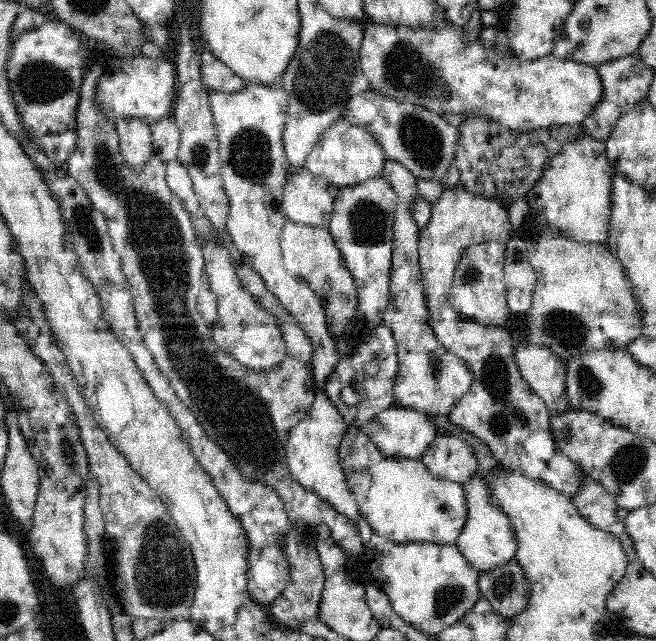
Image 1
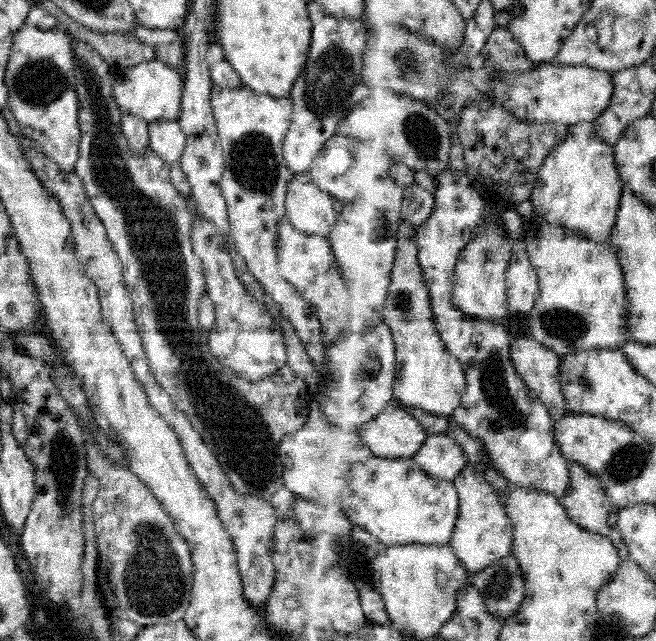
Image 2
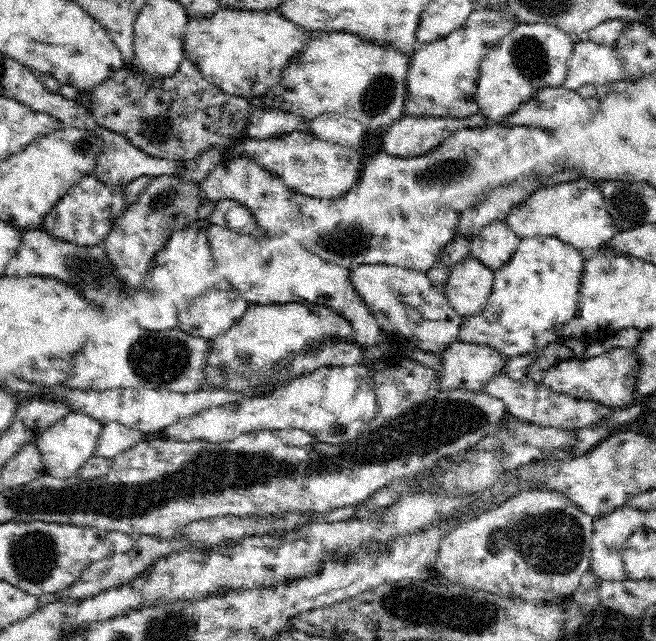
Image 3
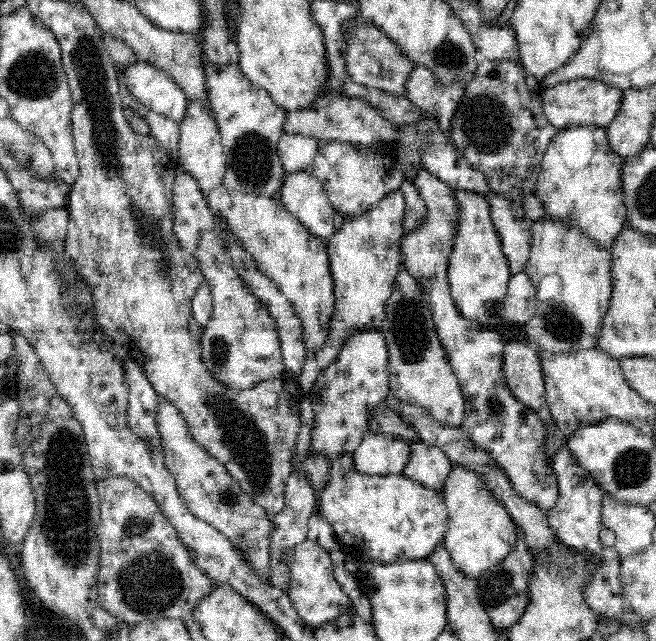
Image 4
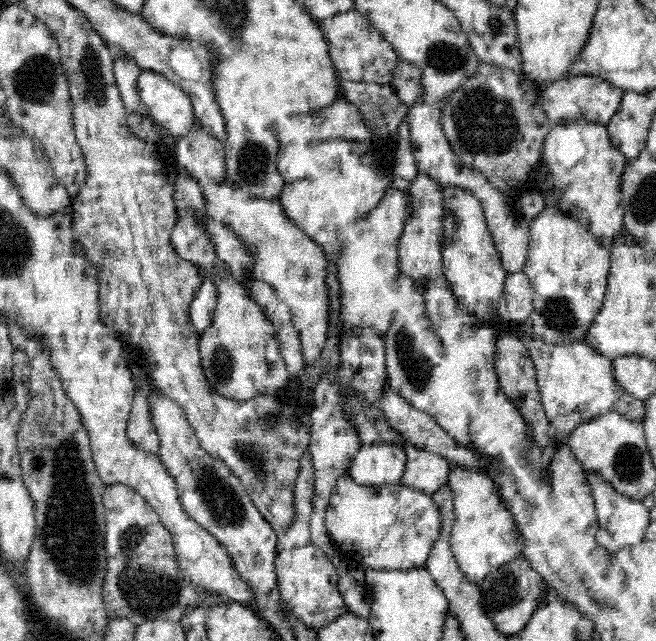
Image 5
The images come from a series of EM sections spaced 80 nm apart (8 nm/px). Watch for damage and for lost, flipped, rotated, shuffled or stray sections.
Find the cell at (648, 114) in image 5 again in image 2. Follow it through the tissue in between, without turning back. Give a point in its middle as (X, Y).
(636, 88)

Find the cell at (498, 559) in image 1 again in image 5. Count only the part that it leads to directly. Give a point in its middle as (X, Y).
(485, 536)

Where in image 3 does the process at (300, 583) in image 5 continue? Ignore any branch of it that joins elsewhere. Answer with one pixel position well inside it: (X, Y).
(612, 378)

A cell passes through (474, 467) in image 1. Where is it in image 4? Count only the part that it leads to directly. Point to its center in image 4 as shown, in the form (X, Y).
(429, 465)

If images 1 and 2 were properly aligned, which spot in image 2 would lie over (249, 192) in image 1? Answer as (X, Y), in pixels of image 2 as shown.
(251, 196)

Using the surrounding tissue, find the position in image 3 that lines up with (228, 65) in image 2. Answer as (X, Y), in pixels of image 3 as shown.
(56, 362)

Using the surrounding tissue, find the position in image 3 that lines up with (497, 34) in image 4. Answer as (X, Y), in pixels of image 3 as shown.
(77, 99)

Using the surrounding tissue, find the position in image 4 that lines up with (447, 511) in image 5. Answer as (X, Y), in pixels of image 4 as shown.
(444, 507)

